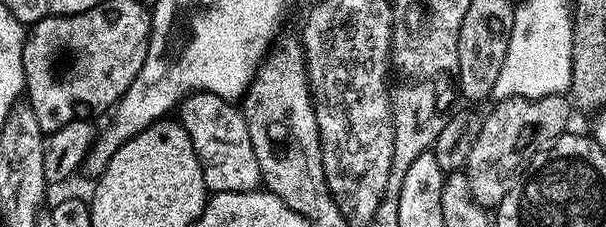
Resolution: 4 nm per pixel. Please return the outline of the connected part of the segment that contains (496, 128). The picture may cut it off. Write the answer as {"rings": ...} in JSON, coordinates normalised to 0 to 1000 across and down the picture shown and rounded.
{"rings":[[[929,414],[894,423],[884,441],[848,423],[822,445],[815,471],[805,511],[795,515],[794,590],[787,590],[787,626],[781,626],[781,665],[774,674],[767,744],[781,872],[805,925],[822,916],[833,855],[851,824],[856,736],[881,670],[894,674],[914,634],[921,599],[937,577],[936,542],[942,529],[942,493],[946,498],[944,445]]]}

